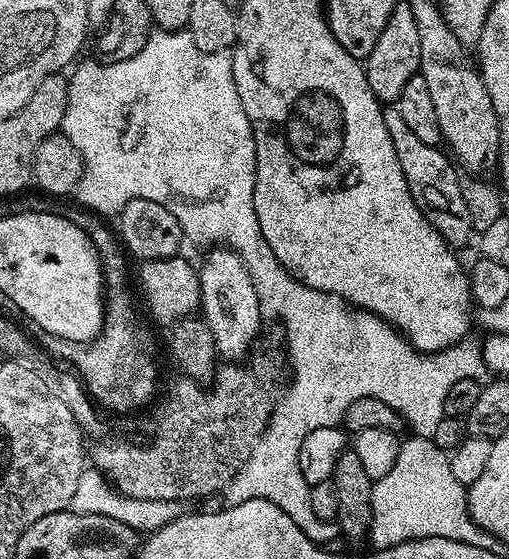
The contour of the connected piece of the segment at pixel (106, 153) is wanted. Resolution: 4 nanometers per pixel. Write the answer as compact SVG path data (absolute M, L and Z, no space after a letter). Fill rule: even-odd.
M156 28L147 36L145 47L141 47L141 51L137 51L137 55L133 55L124 61L107 61L106 63L102 60L99 61L87 61L84 65L76 64L74 66L74 69L76 68L75 74L70 74L67 83L67 106L65 107L65 119L61 126L61 132L83 156L83 174L79 180L79 186L76 187L73 194L74 200L79 200L85 208L92 209L95 213L111 213L111 215L119 214L125 207L125 203L129 203L132 199L149 199L153 203L161 203L161 207L165 207L165 211L169 211L173 214L173 219L177 219L177 223L181 223L181 231L190 244L192 241L195 245L233 249L235 254L243 260L249 271L249 279L253 279L253 287L257 291L257 299L264 318L276 317L283 324L281 332L285 338L285 352L289 362L289 384L276 400L275 409L271 412L267 429L261 435L261 439L257 439L253 451L249 451L249 459L245 459L241 471L237 471L234 479L227 484L225 490L225 498L227 497L227 499L225 501L227 505L236 505L237 503L245 503L249 499L265 499L269 503L281 507L281 511L285 511L285 515L289 515L289 519L293 519L293 523L297 523L297 527L301 527L301 531L305 531L305 535L309 535L311 541L331 543L331 540L337 537L336 526L330 521L322 521L317 519L317 515L313 515L311 486L301 475L299 452L301 451L301 443L305 443L305 435L309 435L309 431L317 431L317 427L339 425L343 420L345 411L349 411L349 406L355 400L368 397L369 399L381 399L381 403L389 403L389 407L393 407L393 411L399 413L409 429L411 425L410 432L414 436L434 438L437 423L441 423L441 419L445 416L443 404L445 403L445 395L449 395L449 387L453 387L453 383L458 383L460 379L483 379L488 376L489 370L483 364L482 348L478 344L474 345L471 339L464 339L458 345L450 345L448 349L442 349L440 353L425 353L415 349L407 342L406 337L391 322L383 320L380 314L356 309L348 305L342 297L325 291L317 291L313 287L301 283L283 266L277 259L277 255L273 255L273 247L269 247L269 243L265 243L265 235L261 235L261 223L257 223L257 211L253 207L253 187L257 179L257 151L251 130L251 120L249 115L245 115L245 107L241 107L241 95L237 95L237 83L233 79L233 63L231 62L230 52L206 53L197 47L197 43L193 43L190 32Z

